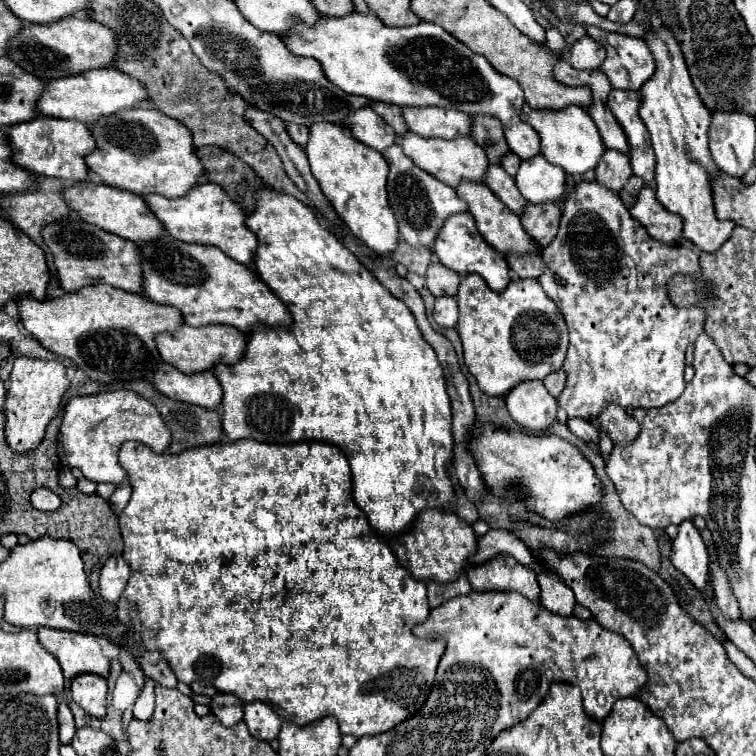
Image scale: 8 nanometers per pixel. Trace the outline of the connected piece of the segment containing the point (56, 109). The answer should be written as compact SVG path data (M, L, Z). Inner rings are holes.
M103 68L103 70L93 70L85 72L81 76L71 76L69 80L53 80L47 84L45 94L41 96L39 104L39 114L53 116L53 118L63 118L63 120L75 120L83 124L93 124L101 118L109 118L119 110L129 110L137 108L139 104L147 102L147 88L139 80L119 72L117 68Z

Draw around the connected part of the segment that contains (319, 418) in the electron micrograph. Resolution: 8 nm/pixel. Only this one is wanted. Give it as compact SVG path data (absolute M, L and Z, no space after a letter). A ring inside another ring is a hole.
M263 188L259 192L257 198L257 208L251 212L251 216L247 216L247 226L257 234L259 238L259 248L257 248L257 256L255 256L255 272L261 276L261 280L281 298L281 302L289 308L291 316L293 316L293 326L291 328L255 328L247 340L247 352L245 358L241 358L239 364L235 366L225 366L219 364L215 368L217 380L223 386L223 430L229 436L231 442L241 440L241 438L253 438L259 442L273 442L273 444L293 444L293 442L305 442L305 440L319 440L319 442L327 442L333 444L337 448L341 448L349 460L351 466L351 474L353 474L353 498L355 504L365 512L369 526L373 528L373 532L379 538L385 538L387 542L391 542L393 538L397 538L401 532L411 530L413 524L417 522L417 516L430 508L443 506L443 510L455 508L457 504L457 492L451 484L449 478L449 464L453 460L453 416L451 416L451 400L447 396L447 384L445 384L445 376L443 376L443 368L441 364L437 364L437 356L433 352L433 348L429 348L429 344L425 342L425 338L419 332L419 326L415 322L415 316L411 314L411 310L399 300L395 298L377 278L375 274L363 264L359 262L359 258L349 252L339 238L329 232L315 216L315 212L305 206L303 202L299 202L293 196L275 192L271 188Z

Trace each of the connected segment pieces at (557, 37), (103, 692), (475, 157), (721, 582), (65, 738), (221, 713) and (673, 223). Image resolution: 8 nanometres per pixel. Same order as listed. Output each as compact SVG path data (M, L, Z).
M554 27L546 29L545 32L547 46L549 46L553 52L557 52L557 54L565 54L567 52L567 46L560 32Z
M77 674L71 678L73 700L95 718L105 716L107 706L107 680L97 674Z
M407 132L405 138L397 136L397 144L405 150L405 154L409 158L413 158L413 162L417 166L421 166L423 170L427 170L429 174L433 174L435 178L443 180L445 184L449 184L453 188L459 188L459 184L463 180L469 180L469 182L475 182L475 184L485 182L489 160L485 156L485 150L481 150L479 144L473 138L441 140L441 138L421 138L413 132Z
M713 556L713 586L715 586L715 602L729 620L737 620L737 602L733 600L733 594L729 588L725 588L725 576L721 576L721 568L717 568L717 556Z
M59 704L59 708L57 708L57 720L59 720L59 738L61 738L61 744L69 744L77 728L75 728L75 720L73 720L73 714L71 714L67 704Z
M217 694L211 702L211 712L219 718L219 722L225 728L233 728L243 720L243 702L237 700L237 696L229 694Z
M645 186L637 194L637 202L629 208L629 212L647 228L651 238L663 244L679 244L683 238L683 218L665 210L663 204L657 202L651 186Z

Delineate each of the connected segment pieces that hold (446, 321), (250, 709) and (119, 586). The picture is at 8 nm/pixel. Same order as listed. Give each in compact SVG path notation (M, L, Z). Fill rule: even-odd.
M439 296L435 300L435 312L433 312L433 320L443 326L443 328L453 328L457 324L457 316L459 316L459 308L457 308L457 300L453 296Z
M249 702L245 704L245 724L257 740L271 742L277 738L283 718L265 702Z
M117 556L117 558L109 558L105 562L105 566L101 568L101 574L99 574L99 592L101 592L101 598L109 604L117 604L123 590L125 590L125 584L129 580L129 566L127 562Z

